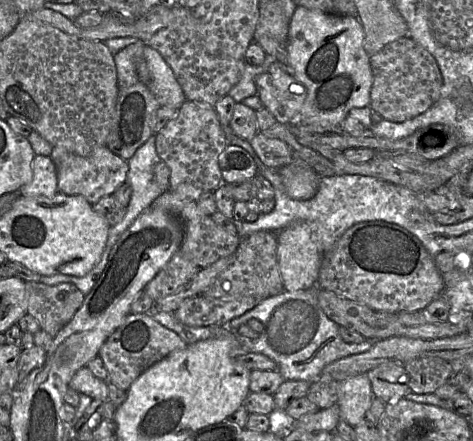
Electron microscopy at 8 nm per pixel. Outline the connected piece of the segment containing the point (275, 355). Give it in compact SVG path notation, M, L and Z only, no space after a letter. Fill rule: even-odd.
M317 280L306 290L284 290L261 300L254 308L231 322L230 329L234 330L252 318L258 319L263 324L262 332L255 339L236 333L241 351L267 355L276 362L277 370L285 380L308 382L316 381L326 365L343 357L368 351L374 341L365 340L354 344L346 343L341 338L339 325L328 318L319 305L320 290Z

